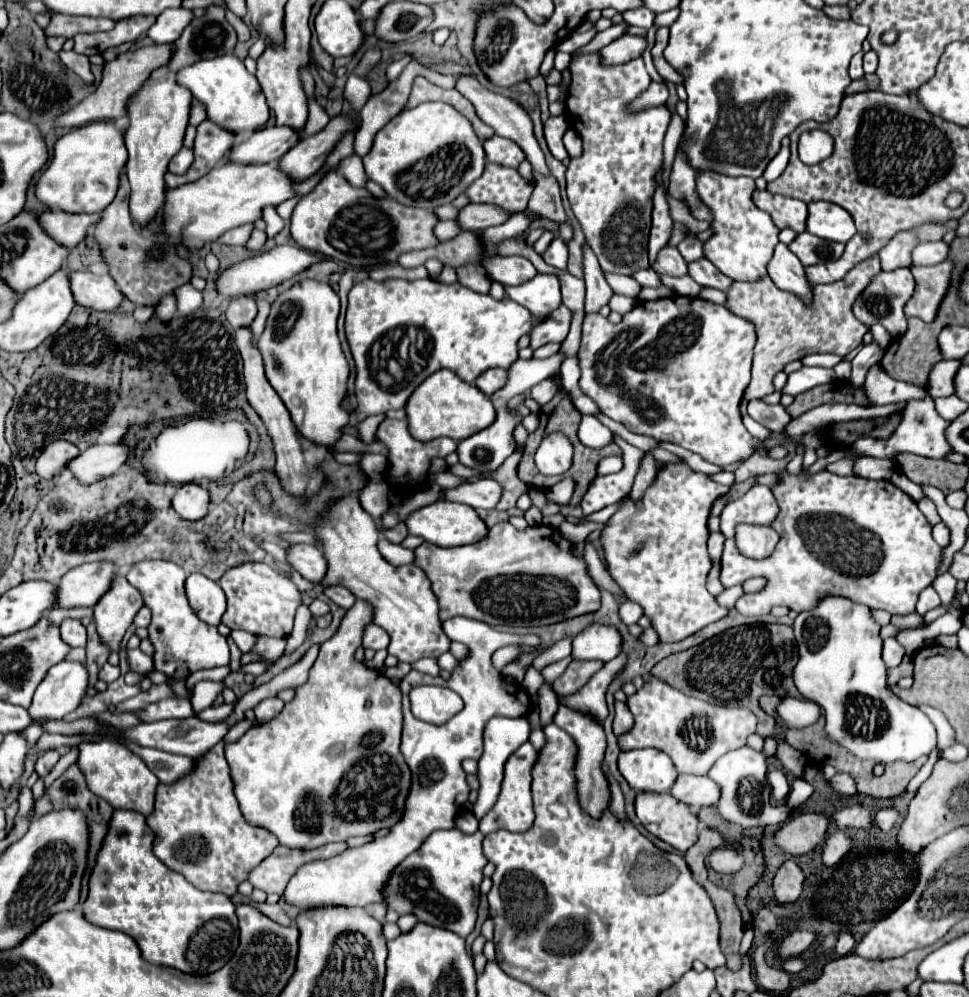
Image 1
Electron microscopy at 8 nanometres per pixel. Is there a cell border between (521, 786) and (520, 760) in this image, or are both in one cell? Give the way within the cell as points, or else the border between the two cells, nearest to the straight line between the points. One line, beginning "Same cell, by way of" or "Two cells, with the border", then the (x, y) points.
Same cell, by way of (513, 772)

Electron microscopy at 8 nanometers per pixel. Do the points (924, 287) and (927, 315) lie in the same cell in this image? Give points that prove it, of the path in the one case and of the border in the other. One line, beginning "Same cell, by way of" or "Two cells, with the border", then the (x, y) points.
Same cell, by way of (927, 301)

